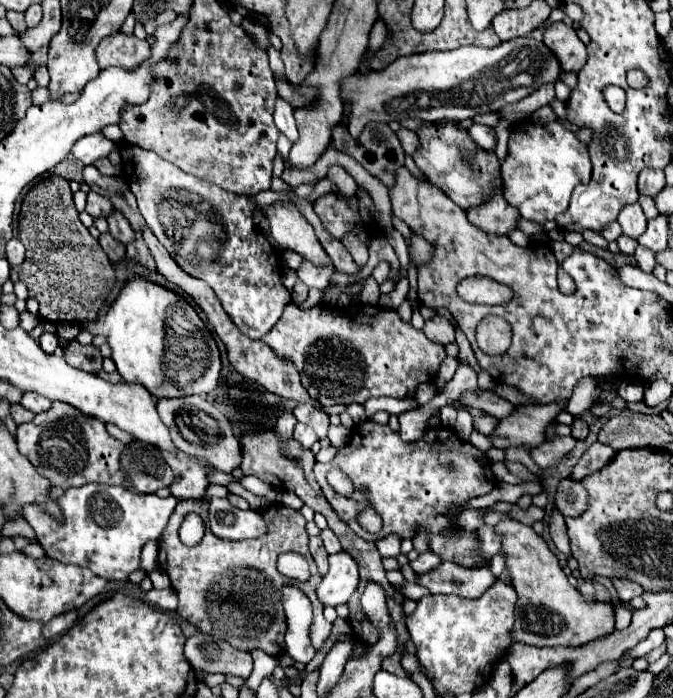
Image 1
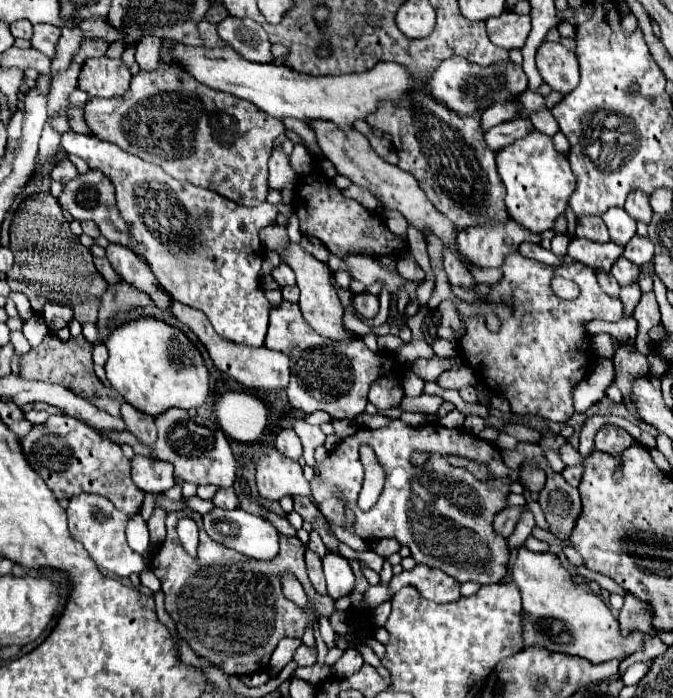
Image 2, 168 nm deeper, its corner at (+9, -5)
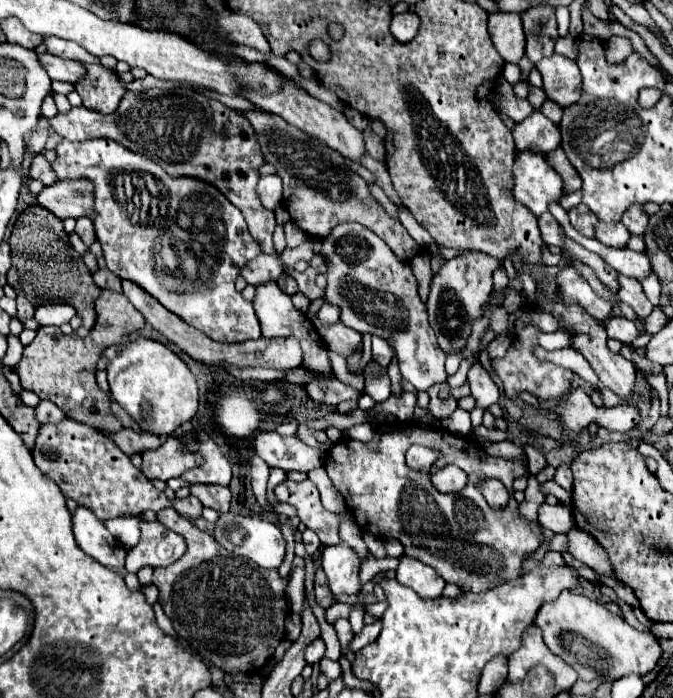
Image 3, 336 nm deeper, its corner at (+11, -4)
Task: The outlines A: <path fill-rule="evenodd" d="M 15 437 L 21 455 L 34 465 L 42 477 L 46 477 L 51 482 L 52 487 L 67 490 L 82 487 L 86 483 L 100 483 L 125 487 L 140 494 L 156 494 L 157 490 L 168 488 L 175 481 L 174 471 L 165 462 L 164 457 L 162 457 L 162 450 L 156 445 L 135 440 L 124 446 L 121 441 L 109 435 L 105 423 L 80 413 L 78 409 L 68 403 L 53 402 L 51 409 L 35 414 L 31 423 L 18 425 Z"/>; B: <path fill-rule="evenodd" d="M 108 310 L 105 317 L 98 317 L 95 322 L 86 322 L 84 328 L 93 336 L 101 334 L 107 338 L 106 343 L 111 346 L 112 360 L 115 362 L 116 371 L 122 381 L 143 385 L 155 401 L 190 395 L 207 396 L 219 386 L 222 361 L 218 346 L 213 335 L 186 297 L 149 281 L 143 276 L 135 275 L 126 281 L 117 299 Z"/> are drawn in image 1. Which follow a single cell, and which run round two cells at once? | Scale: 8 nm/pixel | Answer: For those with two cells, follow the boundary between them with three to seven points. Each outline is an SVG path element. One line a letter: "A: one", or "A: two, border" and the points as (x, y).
A: two, border (124, 446), (120, 454), (119, 466), (126, 473), (131, 482), (132, 489)
B: one

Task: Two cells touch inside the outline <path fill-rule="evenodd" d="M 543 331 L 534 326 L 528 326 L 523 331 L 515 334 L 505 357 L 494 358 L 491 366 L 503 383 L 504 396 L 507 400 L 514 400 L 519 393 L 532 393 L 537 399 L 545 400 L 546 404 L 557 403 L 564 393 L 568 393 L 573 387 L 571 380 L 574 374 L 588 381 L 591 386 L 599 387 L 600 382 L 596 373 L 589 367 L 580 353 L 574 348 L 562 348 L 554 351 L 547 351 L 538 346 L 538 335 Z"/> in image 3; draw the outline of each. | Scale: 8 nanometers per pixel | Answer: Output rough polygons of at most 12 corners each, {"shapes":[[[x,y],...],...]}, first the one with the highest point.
{"shapes":[[[543,331],[515,334],[491,366],[504,396],[532,393],[557,403],[573,387],[572,371],[533,355]],[[534,347],[533,355],[559,365],[600,386],[588,361],[574,348],[547,351]]]}

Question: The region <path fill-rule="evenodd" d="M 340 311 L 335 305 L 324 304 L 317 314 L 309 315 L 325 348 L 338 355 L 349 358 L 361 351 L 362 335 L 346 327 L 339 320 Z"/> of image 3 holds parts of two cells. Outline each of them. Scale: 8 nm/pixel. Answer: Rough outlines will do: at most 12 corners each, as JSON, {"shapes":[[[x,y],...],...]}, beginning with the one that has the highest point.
{"shapes":[[[324,304],[317,313],[323,326],[339,320],[340,311],[335,305]],[[309,315],[328,350],[345,358],[361,351],[361,333],[340,320],[323,326]]]}

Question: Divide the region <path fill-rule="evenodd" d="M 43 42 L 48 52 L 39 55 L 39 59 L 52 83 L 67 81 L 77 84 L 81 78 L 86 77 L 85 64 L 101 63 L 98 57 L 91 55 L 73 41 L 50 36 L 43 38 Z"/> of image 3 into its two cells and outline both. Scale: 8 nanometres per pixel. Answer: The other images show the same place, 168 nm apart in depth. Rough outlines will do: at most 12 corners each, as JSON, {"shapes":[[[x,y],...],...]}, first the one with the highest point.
{"shapes":[[[43,38],[48,53],[82,64],[100,65],[73,41]],[[48,52],[39,59],[52,83],[77,84],[86,66]]]}

